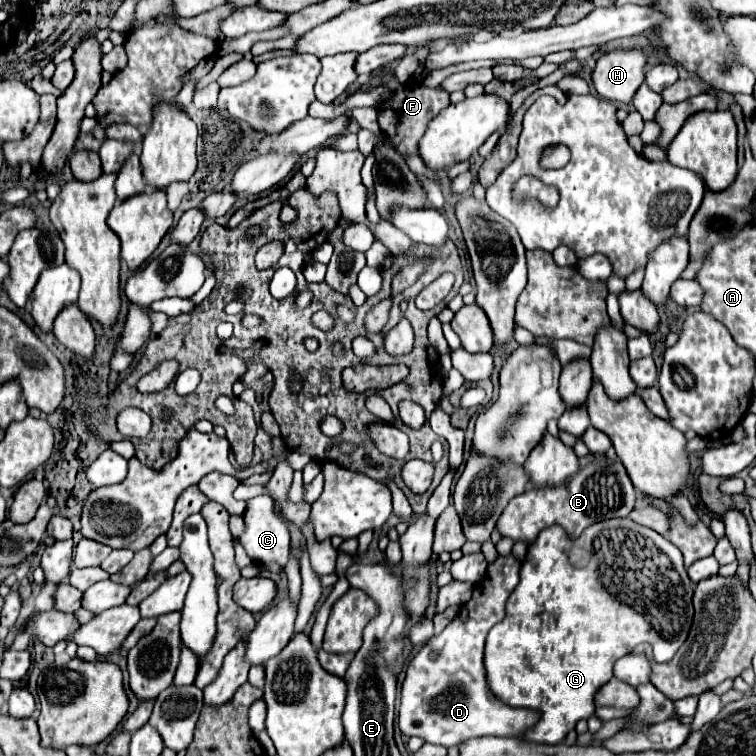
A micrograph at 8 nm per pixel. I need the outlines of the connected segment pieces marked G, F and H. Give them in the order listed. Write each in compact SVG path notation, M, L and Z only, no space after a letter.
M600 525L588 527L576 541L572 541L560 527L548 527L548 529L544 529L544 531L538 535L538 539L528 547L526 559L524 559L522 569L520 569L520 583L516 585L516 589L512 591L512 595L510 595L510 599L508 599L508 603L506 603L506 617L504 617L504 621L500 621L498 625L494 625L494 627L490 629L490 633L488 633L488 637L486 637L484 669L486 669L486 683L488 683L490 691L492 691L492 695L498 697L500 701L504 701L506 705L512 705L512 707L526 707L526 709L532 709L532 711L538 711L538 713L540 713L538 723L526 731L526 739L532 741L532 743L556 745L556 743L560 743L560 741L568 735L568 731L574 729L574 725L576 725L580 719L592 717L592 715L594 715L594 707L596 707L596 705L594 705L594 695L596 695L596 691L598 691L604 683L608 683L608 681L614 677L614 673L612 673L614 663L616 663L620 657L628 655L638 643L648 641L648 643L654 647L654 661L656 661L656 663L668 663L668 661L676 655L676 651L680 649L680 645L686 641L688 631L690 631L690 625L692 625L694 609L692 609L692 603L690 603L686 597L672 595L674 601L682 601L682 605L674 605L674 609L678 607L678 609L676 609L676 611L678 611L678 617L676 617L676 613L674 613L674 629L672 629L672 625L670 625L670 631L668 631L666 637L662 637L662 633L658 633L658 631L644 619L644 615L636 613L632 607L628 607L628 605L620 603L616 597L612 597L612 595L602 587L600 577L598 577L598 559L596 559L596 555L594 555L594 547L592 547L592 541L594 541L598 535L600 535Z
M396 77L388 79L388 83L382 83L382 87L386 87L390 91L388 99L382 99L380 103L376 103L378 109L378 125L382 129L382 133L388 137L390 145L406 159L408 155L418 155L418 143L420 137L424 135L428 123L432 121L432 117L436 117L444 107L450 105L450 93L444 87L426 87L422 83L410 83L410 85L402 85Z
M618 47L618 49L604 53L598 59L596 69L592 73L592 81L594 81L598 95L604 95L604 99L618 101L618 103L630 103L632 97L636 95L638 87L646 79L646 71L644 71L646 63L648 63L648 55L644 49L622 49L622 47Z

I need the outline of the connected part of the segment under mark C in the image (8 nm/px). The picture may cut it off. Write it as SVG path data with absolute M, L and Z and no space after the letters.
M260 495L248 501L240 545L254 563L276 561L282 567L286 565L290 553L290 531L288 523L280 519L272 497Z

